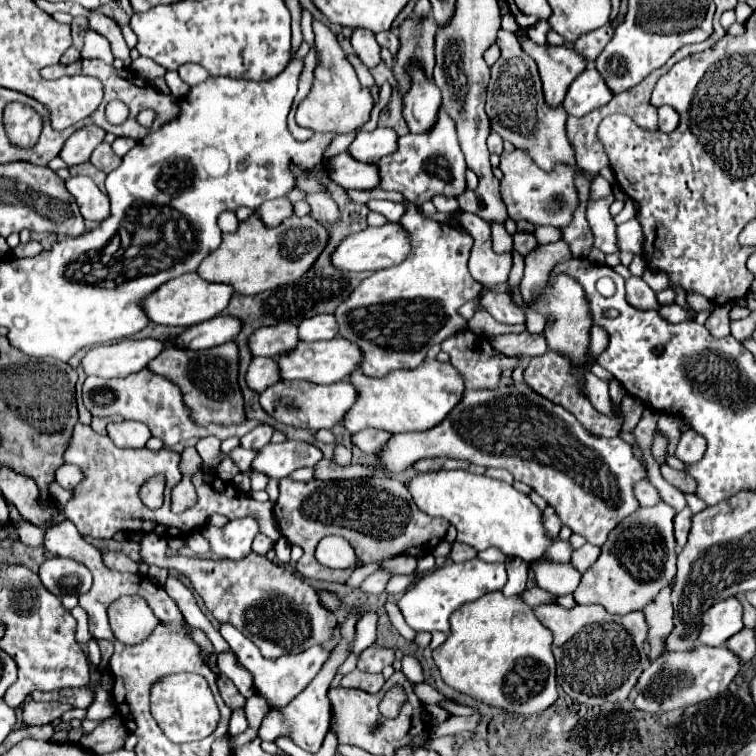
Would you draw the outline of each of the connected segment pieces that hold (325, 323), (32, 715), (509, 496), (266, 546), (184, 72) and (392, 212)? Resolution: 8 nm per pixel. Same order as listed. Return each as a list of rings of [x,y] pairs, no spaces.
[[[315,315],[305,319],[299,325],[299,339],[301,341],[319,341],[319,339],[333,339],[339,331],[335,315]]]
[[[27,701],[23,705],[23,723],[25,725],[45,725],[45,723],[53,723],[55,719],[59,719],[59,715],[63,715],[65,711],[73,709],[67,703],[37,703],[37,701]]]
[[[435,471],[413,477],[409,491],[421,511],[433,517],[445,517],[457,527],[457,541],[475,547],[477,551],[487,547],[501,549],[507,557],[519,557],[527,563],[539,559],[549,545],[555,543],[543,527],[543,513],[535,503],[513,489],[513,485],[491,479],[485,475],[473,475],[469,471]]]
[[[257,535],[255,537],[255,541],[253,541],[253,553],[257,553],[257,555],[265,555],[269,549],[273,549],[273,541],[269,539],[269,537],[265,537],[265,535]]]
[[[187,63],[187,65],[179,67],[179,75],[181,75],[181,79],[183,79],[187,85],[191,85],[191,87],[203,83],[203,81],[209,77],[209,73],[203,71],[203,67],[201,67],[201,65],[195,65],[195,63]]]
[[[369,201],[367,205],[371,211],[383,213],[389,221],[399,221],[407,209],[403,203],[395,203],[395,201]]]

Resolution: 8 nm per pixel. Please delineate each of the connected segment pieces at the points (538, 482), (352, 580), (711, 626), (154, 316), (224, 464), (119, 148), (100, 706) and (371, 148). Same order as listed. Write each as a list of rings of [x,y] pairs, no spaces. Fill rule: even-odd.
[[[525,383],[513,387],[499,387],[495,391],[467,391],[463,403],[447,415],[439,427],[433,427],[425,433],[397,433],[391,437],[391,443],[383,447],[383,455],[379,461],[391,471],[401,473],[411,463],[423,457],[451,457],[463,459],[473,465],[483,467],[501,467],[507,469],[517,481],[527,483],[533,491],[537,491],[549,505],[557,509],[563,525],[569,525],[573,533],[583,535],[589,543],[601,547],[607,541],[607,535],[631,513],[635,513],[641,505],[633,495],[633,485],[647,479],[647,471],[643,463],[633,455],[629,443],[621,437],[605,439],[591,435],[567,409],[535,395]]]
[[[386,560],[368,563],[361,568],[354,570],[345,584],[352,588],[358,588],[363,580],[372,573],[376,572],[379,569],[380,565],[385,561]]]
[[[729,597],[705,611],[699,643],[713,647],[725,645],[725,641],[735,633],[739,633],[741,629],[743,629],[743,607],[737,597]]]
[[[187,273],[187,275],[181,275],[179,279],[171,279],[171,283],[163,283],[163,287],[155,291],[155,295],[147,297],[147,303],[143,303],[143,309],[147,311],[147,317],[153,323],[171,325],[171,327],[191,327],[219,315],[229,305],[233,293],[235,289],[231,285],[207,283],[197,273]]]
[[[230,458],[223,460],[217,468],[217,475],[219,475],[223,481],[231,481],[239,472],[239,468],[235,467],[235,463],[233,463]]]
[[[117,137],[111,144],[111,147],[116,155],[123,157],[135,145],[136,142],[131,138]]]
[[[100,681],[96,687],[95,698],[93,704],[87,709],[86,719],[102,720],[115,713],[116,708],[114,702],[110,699],[108,692],[103,690]]]
[[[377,127],[375,131],[361,131],[349,145],[349,153],[363,163],[377,163],[381,157],[397,149],[397,133],[389,127]]]

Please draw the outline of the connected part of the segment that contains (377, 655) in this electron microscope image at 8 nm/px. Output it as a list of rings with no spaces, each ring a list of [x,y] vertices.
[[[371,645],[369,649],[365,649],[365,651],[361,653],[357,667],[359,667],[361,671],[367,671],[367,673],[381,673],[385,665],[391,665],[391,663],[393,663],[393,659],[395,659],[393,651],[381,649],[381,647],[377,647],[377,645]]]

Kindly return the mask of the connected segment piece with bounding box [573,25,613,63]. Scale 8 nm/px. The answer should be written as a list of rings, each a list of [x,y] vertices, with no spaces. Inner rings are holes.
[[[607,25],[607,27],[601,27],[599,31],[591,31],[591,33],[587,33],[587,35],[581,35],[575,43],[573,43],[573,49],[579,53],[579,55],[583,55],[585,59],[587,59],[587,63],[593,63],[597,57],[599,57],[599,53],[603,51],[603,47],[611,41],[611,25]]]

